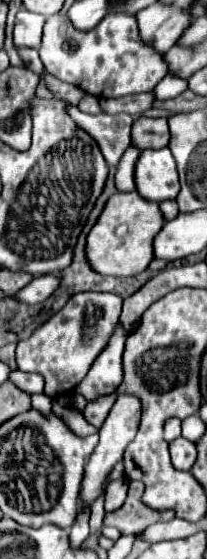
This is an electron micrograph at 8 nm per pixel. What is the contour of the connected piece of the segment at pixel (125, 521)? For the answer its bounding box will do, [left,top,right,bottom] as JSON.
[103,480,175,534]

